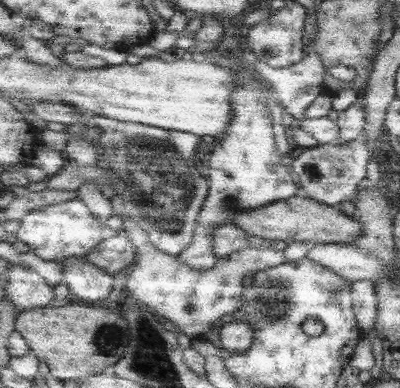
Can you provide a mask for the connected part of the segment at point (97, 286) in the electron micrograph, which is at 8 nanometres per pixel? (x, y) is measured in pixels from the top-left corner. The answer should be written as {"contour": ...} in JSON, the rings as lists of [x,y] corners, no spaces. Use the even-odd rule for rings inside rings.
{"contour":[[[71,257],[66,259],[64,265],[66,269],[64,283],[69,287],[70,297],[73,300],[84,299],[84,301],[96,303],[96,301],[108,299],[114,293],[114,275],[86,261],[85,258]]]}

